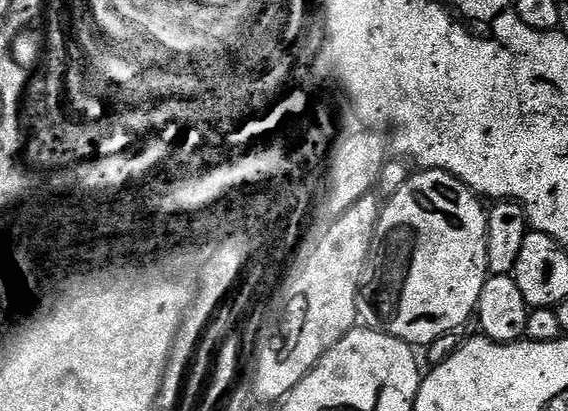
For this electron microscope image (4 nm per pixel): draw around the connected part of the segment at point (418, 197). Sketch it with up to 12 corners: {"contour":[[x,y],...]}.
{"contour":[[451,173],[386,197],[355,295],[412,346],[462,329],[487,214]]}

